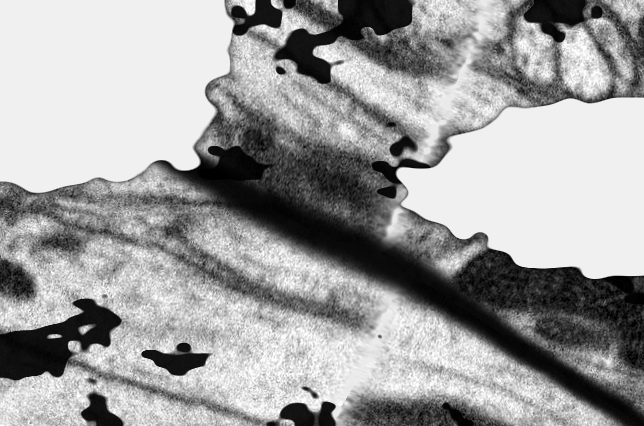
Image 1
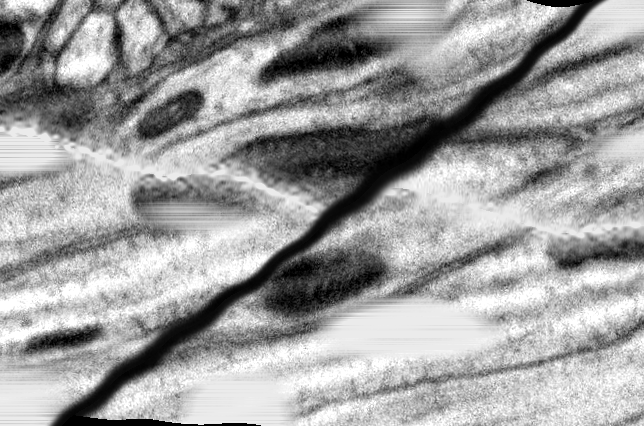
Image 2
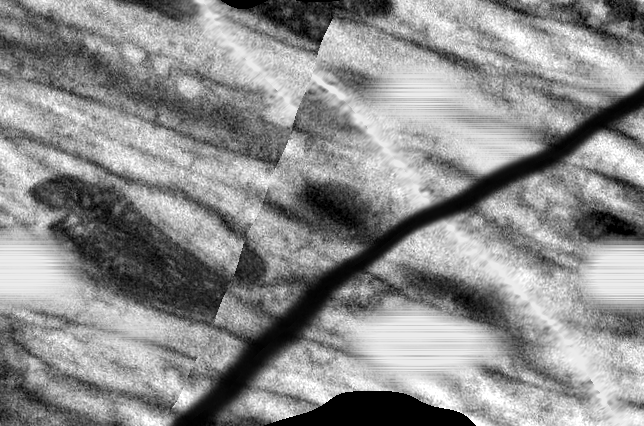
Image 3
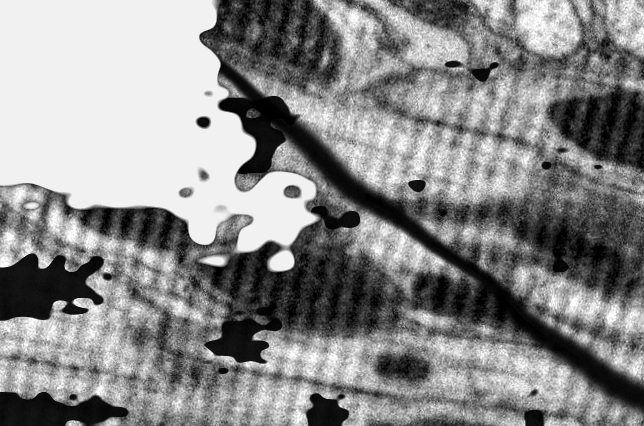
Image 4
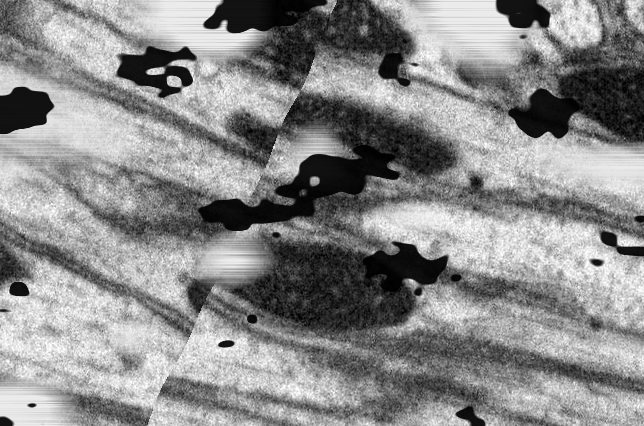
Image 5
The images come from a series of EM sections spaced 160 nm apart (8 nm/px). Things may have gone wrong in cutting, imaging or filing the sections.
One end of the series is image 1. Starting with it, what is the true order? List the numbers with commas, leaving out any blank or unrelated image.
1, 2, 5, 4, 3

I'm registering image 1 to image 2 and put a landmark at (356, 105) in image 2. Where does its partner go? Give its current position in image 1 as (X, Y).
(298, 113)

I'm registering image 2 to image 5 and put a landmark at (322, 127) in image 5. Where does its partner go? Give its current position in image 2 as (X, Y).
(356, 167)

